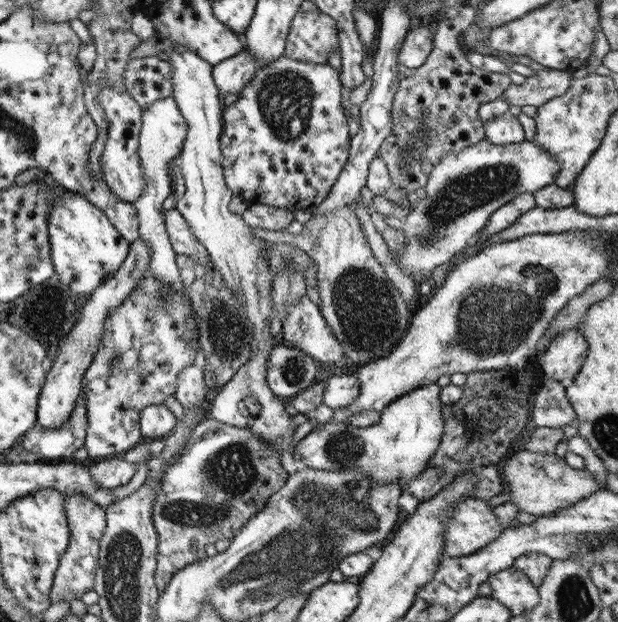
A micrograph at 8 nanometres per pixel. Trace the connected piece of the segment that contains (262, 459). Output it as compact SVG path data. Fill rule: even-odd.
M205 418L190 430L180 451L173 455L160 472L160 487L151 507L151 522L157 537L154 584L163 592L171 576L181 568L205 560L205 546L216 540L231 540L240 528L260 509L269 495L277 492L287 480L288 474L281 468L278 454L272 444L255 436L249 429L229 426L211 418Z

